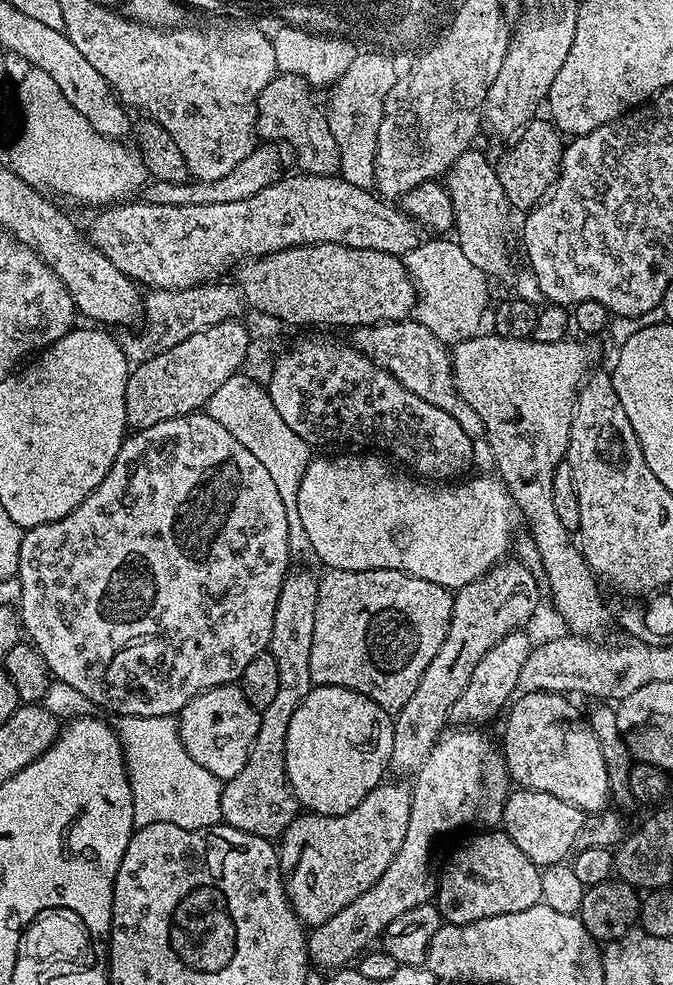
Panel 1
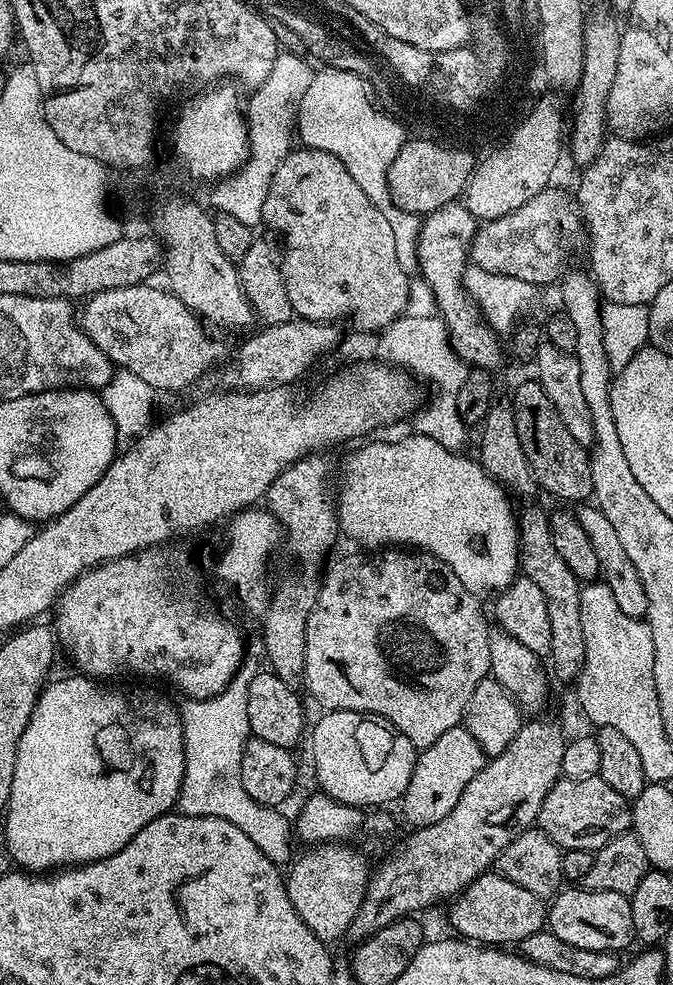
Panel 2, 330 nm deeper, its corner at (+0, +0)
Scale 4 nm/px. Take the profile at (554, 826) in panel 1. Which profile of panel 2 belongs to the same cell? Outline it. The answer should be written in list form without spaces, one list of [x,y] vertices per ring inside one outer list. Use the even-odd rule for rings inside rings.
[[[599,776],[585,780],[561,778],[546,794],[538,821],[540,831],[546,833],[562,850],[586,850],[595,853],[615,836],[623,836],[632,827],[632,810],[629,797],[618,794]]]

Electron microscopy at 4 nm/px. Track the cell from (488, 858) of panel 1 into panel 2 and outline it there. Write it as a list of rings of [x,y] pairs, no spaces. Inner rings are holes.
[[[495,870],[478,877],[451,901],[452,928],[457,937],[485,946],[519,946],[530,934],[541,931],[546,924],[543,899],[523,886],[517,886]]]

